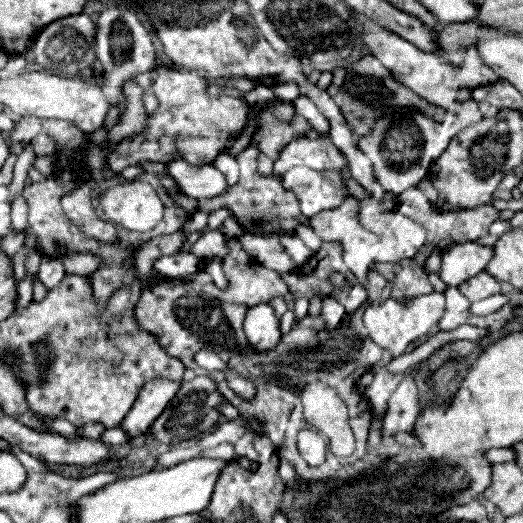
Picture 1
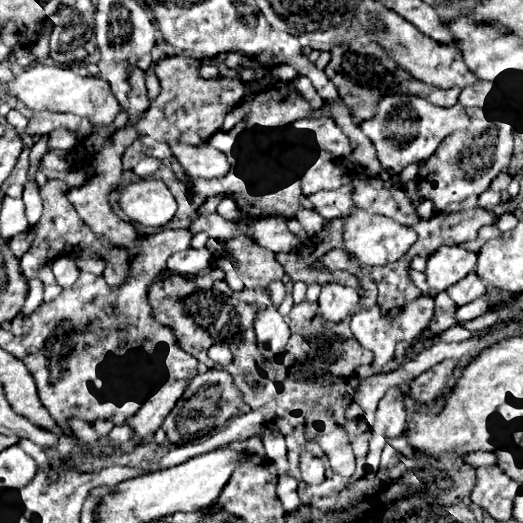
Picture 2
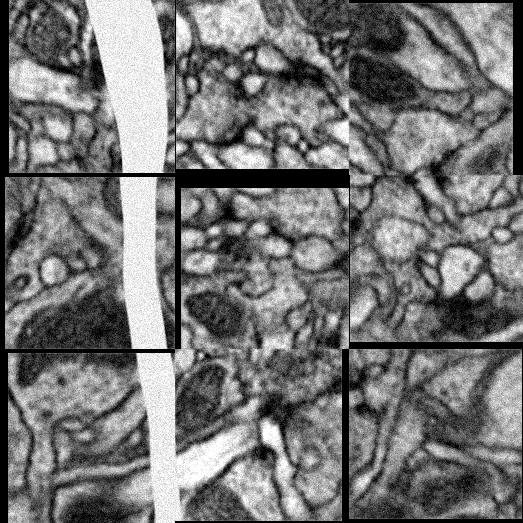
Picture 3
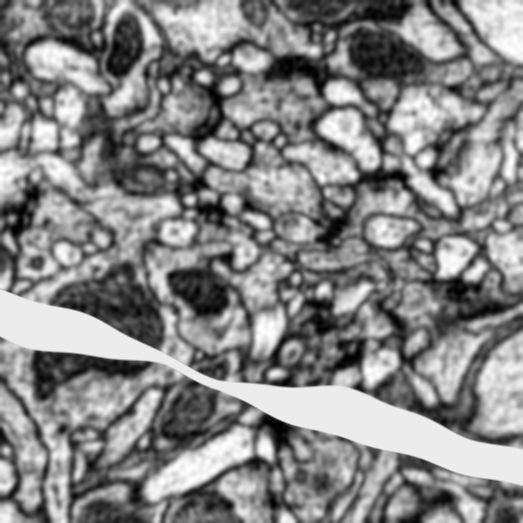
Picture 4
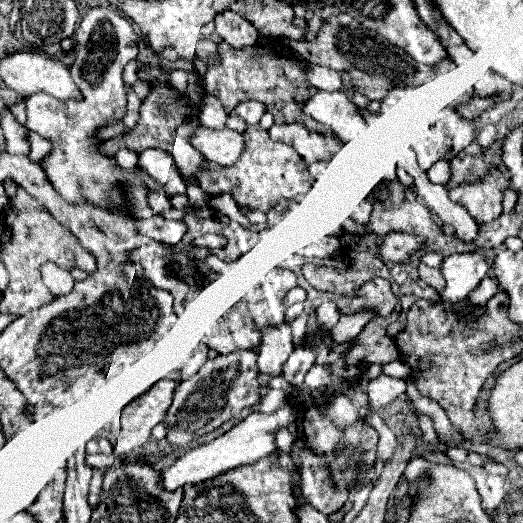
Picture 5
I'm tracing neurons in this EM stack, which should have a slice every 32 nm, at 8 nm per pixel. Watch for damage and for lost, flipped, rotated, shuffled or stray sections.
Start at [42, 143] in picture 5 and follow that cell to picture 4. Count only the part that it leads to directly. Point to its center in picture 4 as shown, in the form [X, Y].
[69, 139]

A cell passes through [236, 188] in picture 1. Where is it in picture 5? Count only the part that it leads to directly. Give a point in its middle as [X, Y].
[265, 173]

